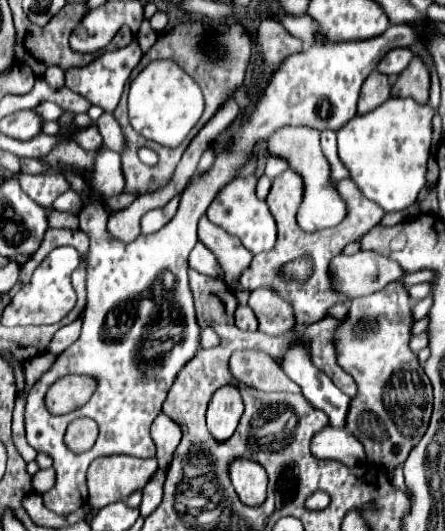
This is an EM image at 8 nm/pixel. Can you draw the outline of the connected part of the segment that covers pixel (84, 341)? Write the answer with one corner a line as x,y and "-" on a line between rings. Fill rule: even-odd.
389,27
379,39
367,39
365,43
335,43
335,45
311,45
305,47
303,51
289,55
279,63
279,67
273,71
269,85
267,85
267,95
263,93
259,101
253,105
251,115
243,121
239,131
233,135
229,147
217,155
213,167
205,171
203,175
193,177
189,187
181,193
179,199
179,209
175,217
159,229
155,235
139,235
133,243
121,243
115,241
107,229
107,211
101,203
89,203
81,209
79,213
79,227
91,237
91,251
89,251
89,275
87,275
87,305
85,305
85,315
83,315
83,331
81,337
67,347
51,365
47,373
31,387
27,395
27,405
25,405
25,437
27,443
37,451
37,453
47,453
53,459
53,469
55,469
55,485
43,493
43,505
57,513
57,515
69,515
75,513
79,507
85,505
87,501
87,485
85,485
85,471
89,463
97,457
103,455
117,455
127,449
127,455
135,455
141,459
155,457
155,443
151,441
149,427
153,419
161,413
161,405
177,377
177,373
183,369
183,365
195,357
195,353
201,349
201,327
197,323
195,307
193,307
193,295
191,287
187,281
187,257
191,249
197,243
197,223
205,215
207,207
213,203
213,199
219,195
219,191
229,185
237,173
243,169
243,165
249,161
249,155
253,147
269,137
273,131
277,131
283,125
293,125
293,123
307,123
319,131
331,129
339,131
351,117
357,113
357,99
359,99
359,89
363,81
375,71
377,63
395,47
411,47
417,43
415,31
411,27
-
165,273
171,273
175,277
175,285
167,287
163,283
-
65,375
89,375
97,381
97,389
91,395
91,399
81,407
75,409
67,415
51,415
45,407
45,393
47,389
-
75,417
91,417
99,425
99,437
97,443
85,451
85,453
73,453
63,445
63,433

